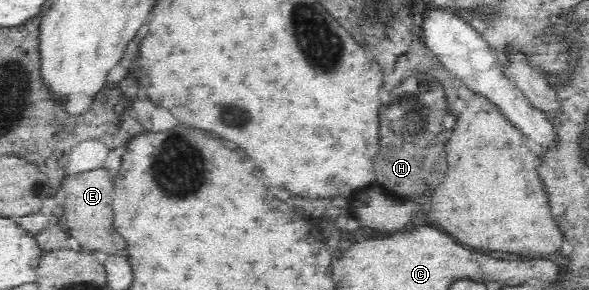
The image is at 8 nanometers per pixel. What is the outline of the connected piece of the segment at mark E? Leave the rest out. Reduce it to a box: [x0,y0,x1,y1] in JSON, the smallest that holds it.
[60,167,126,255]

